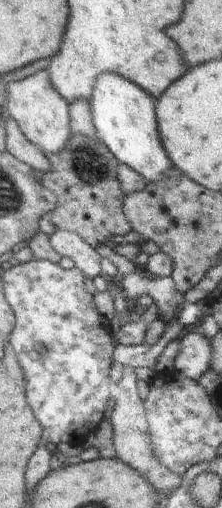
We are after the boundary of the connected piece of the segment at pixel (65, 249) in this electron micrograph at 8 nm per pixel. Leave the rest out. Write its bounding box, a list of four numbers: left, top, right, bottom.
[49,229,101,279]

